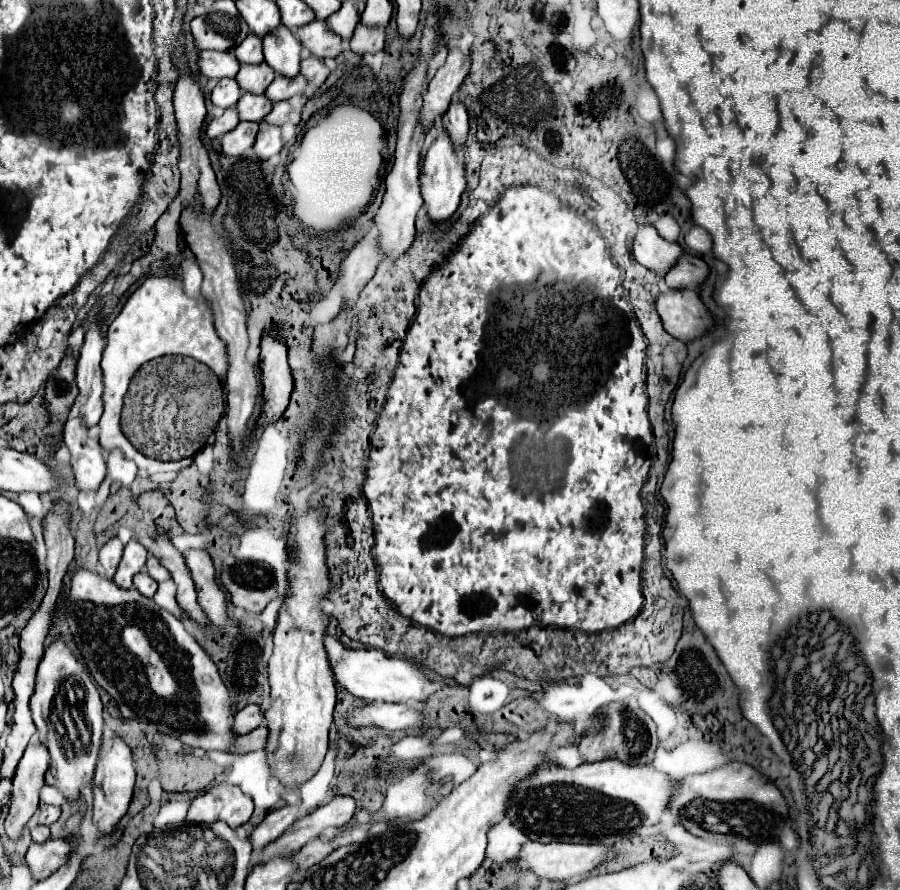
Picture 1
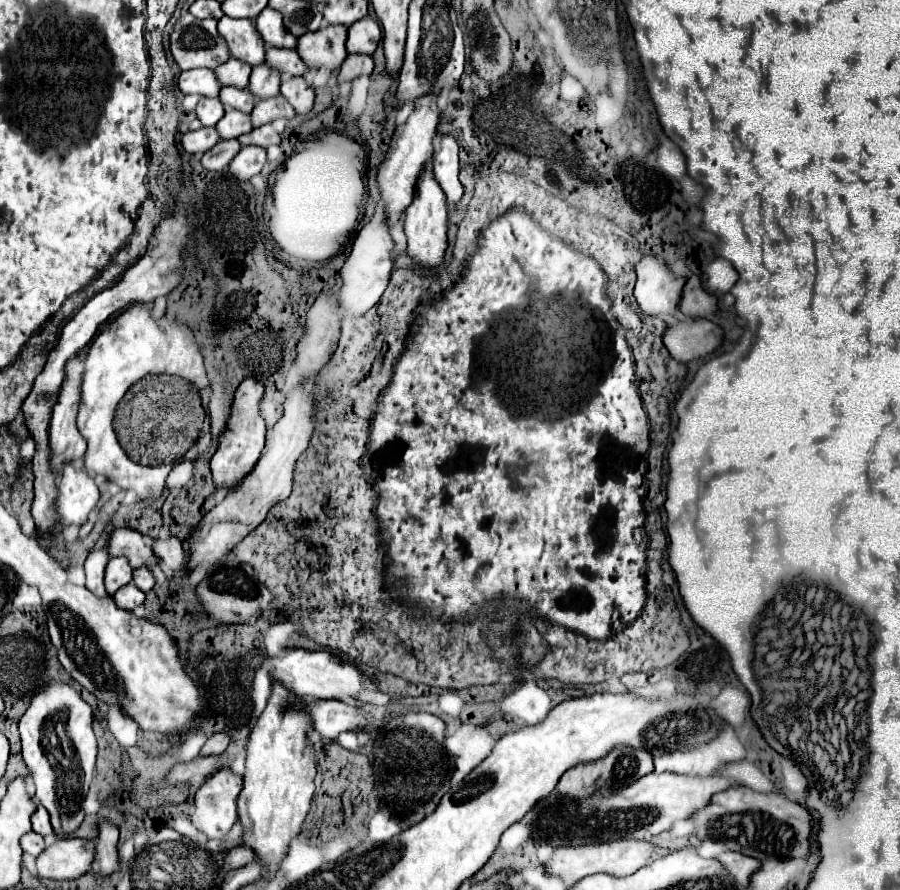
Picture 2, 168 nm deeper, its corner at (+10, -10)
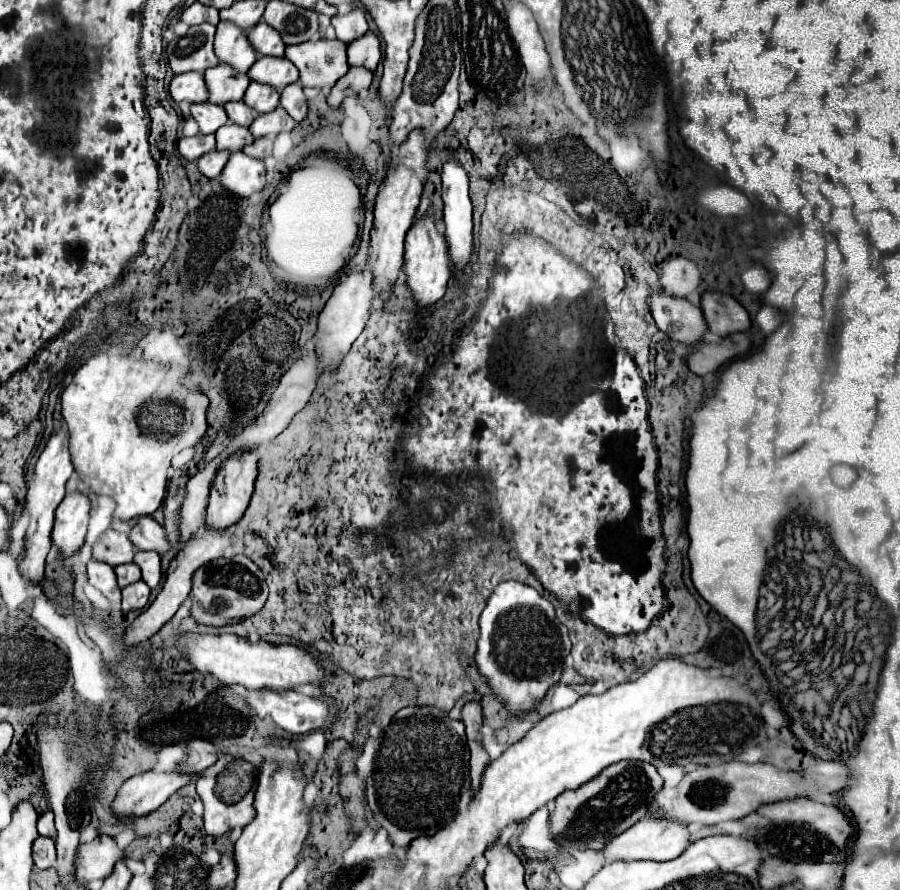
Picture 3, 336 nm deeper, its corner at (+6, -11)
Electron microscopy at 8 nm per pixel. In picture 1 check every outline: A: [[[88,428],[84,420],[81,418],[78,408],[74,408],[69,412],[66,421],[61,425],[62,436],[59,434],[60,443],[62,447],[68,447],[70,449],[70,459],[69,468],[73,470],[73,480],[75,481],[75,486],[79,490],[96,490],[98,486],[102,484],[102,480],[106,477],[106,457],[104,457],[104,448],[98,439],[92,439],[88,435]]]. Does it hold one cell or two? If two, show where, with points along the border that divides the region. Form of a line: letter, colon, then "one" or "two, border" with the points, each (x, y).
A: one

